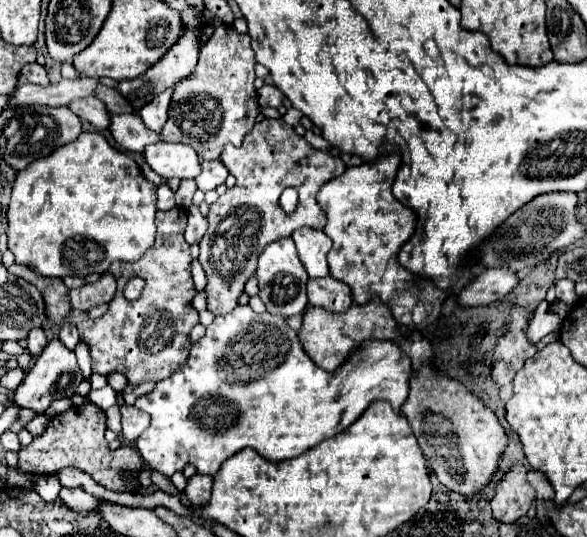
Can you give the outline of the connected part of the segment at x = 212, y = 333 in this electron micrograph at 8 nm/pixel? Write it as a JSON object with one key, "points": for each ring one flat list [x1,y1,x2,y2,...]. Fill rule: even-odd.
{"points":[[236,306,232,312,216,316,206,328,206,336,192,346,188,362,178,372,160,380,152,392,136,400,134,406,152,416,150,428,136,440,136,448,152,470,166,476,184,470,186,464,194,464,198,474,214,476,226,458,248,446,266,460,288,460,346,430,362,416,372,400,386,400,400,414,408,398,412,374,410,358,392,340,360,342,346,362,334,372,324,372,306,356,294,330,284,324,282,316,268,312,256,314,250,306]]}

